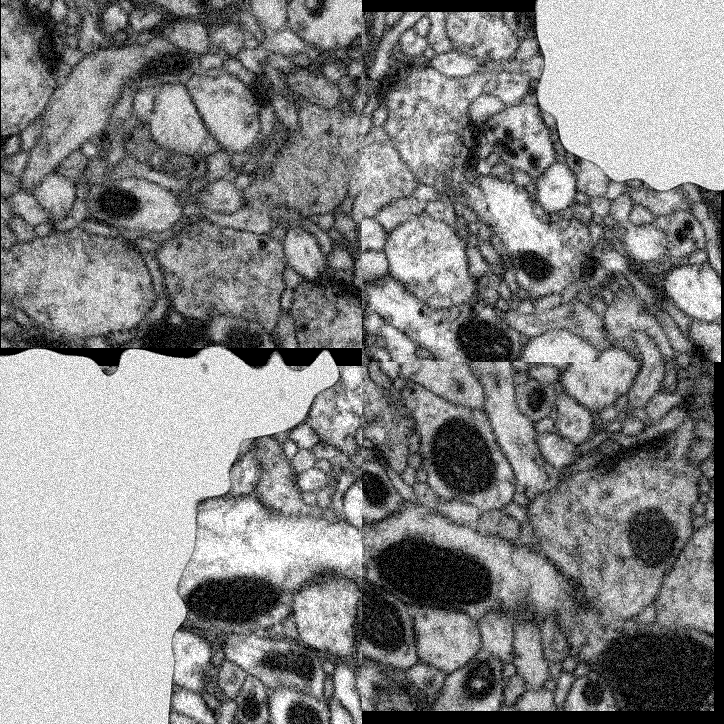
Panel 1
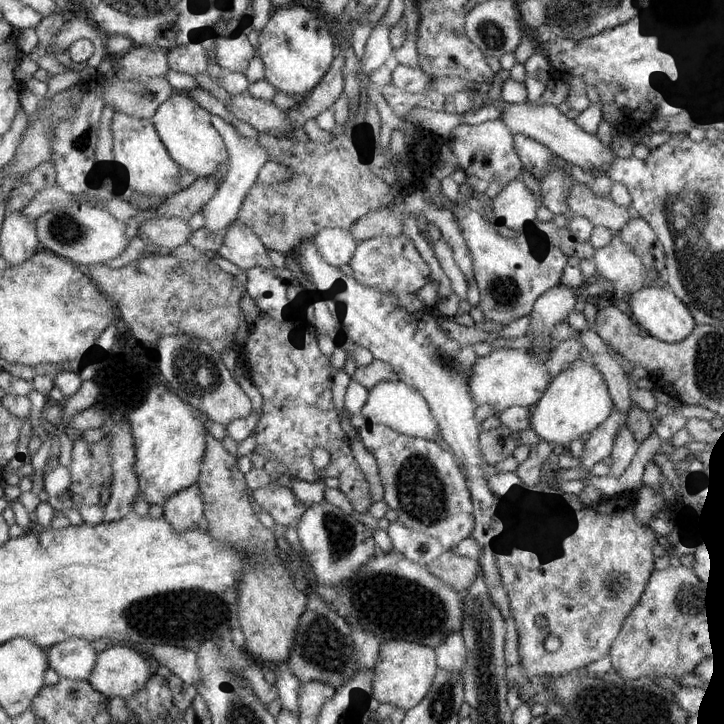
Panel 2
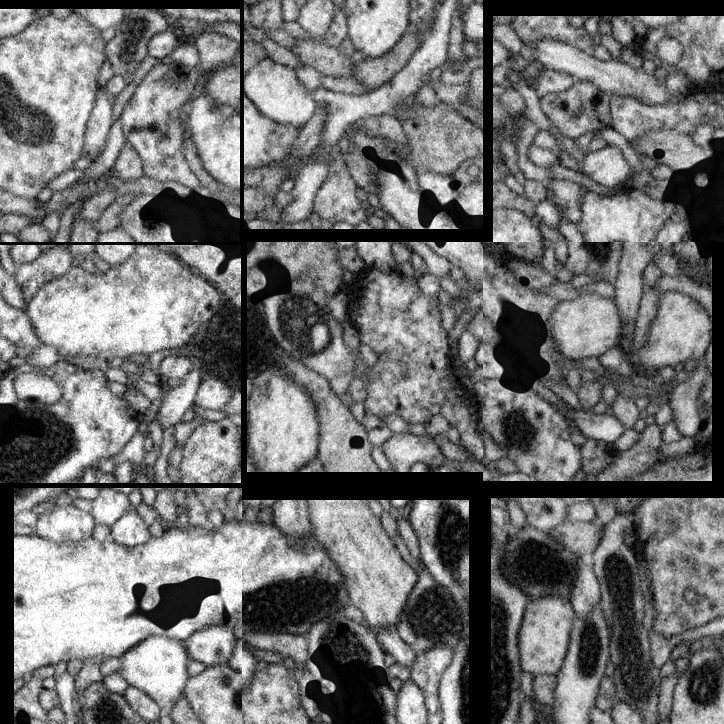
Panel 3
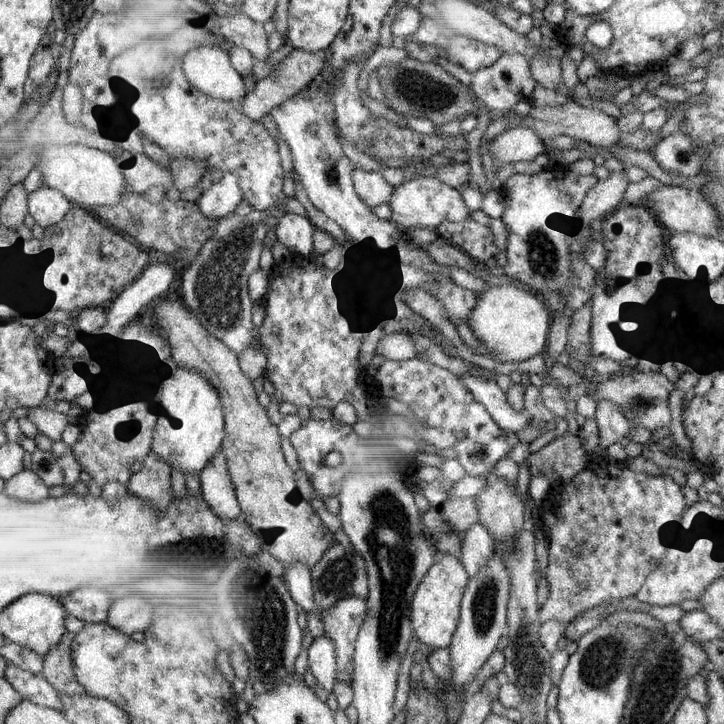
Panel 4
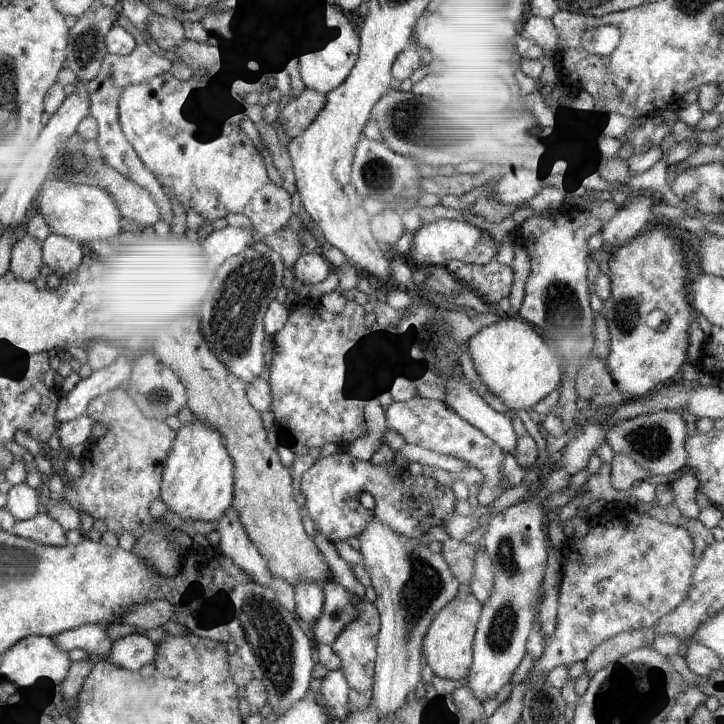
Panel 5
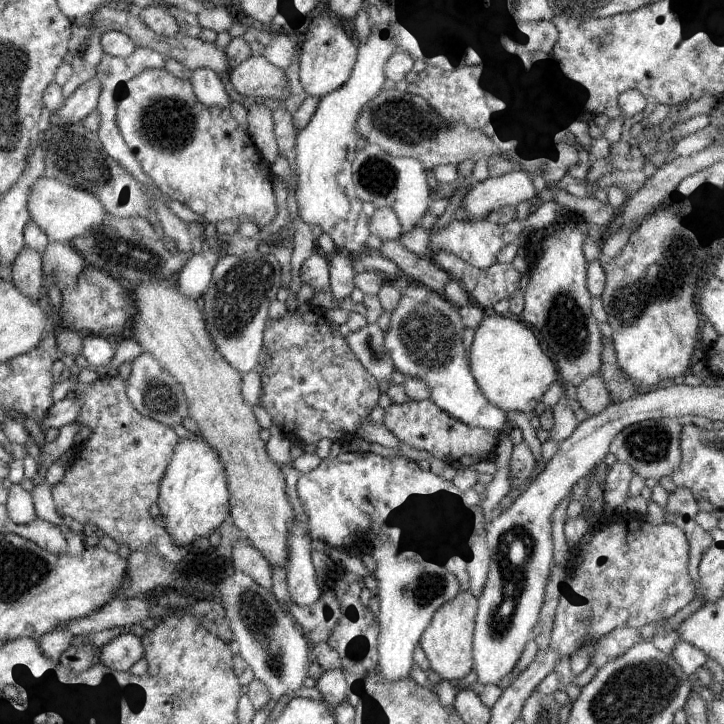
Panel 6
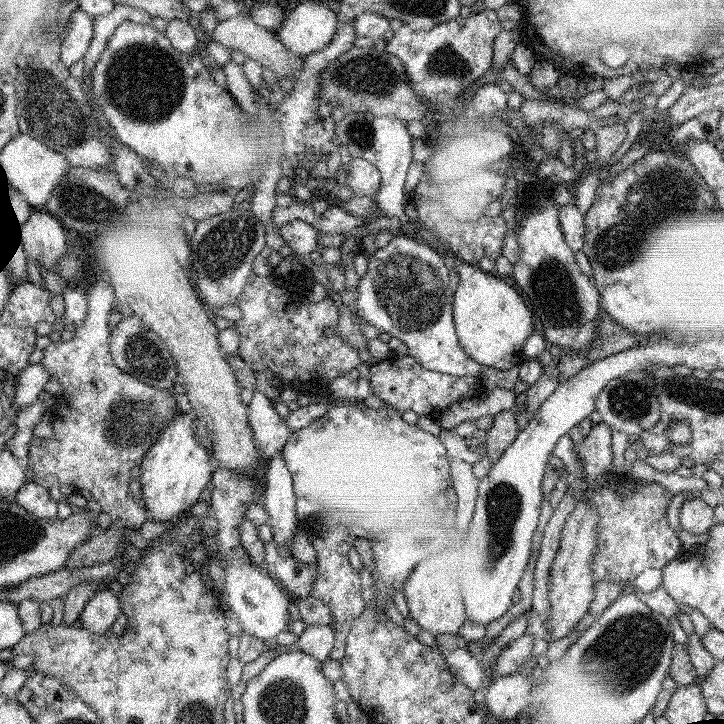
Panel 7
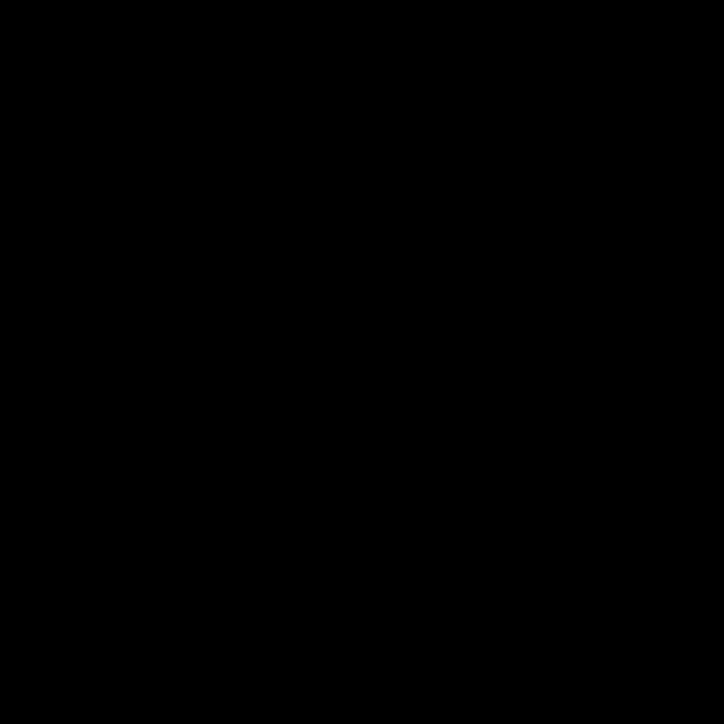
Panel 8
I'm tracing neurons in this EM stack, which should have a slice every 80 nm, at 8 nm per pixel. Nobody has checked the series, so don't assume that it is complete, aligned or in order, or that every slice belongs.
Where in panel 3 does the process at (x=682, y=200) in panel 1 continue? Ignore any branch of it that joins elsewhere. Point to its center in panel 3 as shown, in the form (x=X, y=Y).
(x=670, y=148)

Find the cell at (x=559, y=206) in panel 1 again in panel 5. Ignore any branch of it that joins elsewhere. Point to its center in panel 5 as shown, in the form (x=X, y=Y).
(x=517, y=186)

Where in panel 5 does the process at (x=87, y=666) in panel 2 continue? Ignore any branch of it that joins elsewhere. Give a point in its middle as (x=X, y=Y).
(x=93, y=639)

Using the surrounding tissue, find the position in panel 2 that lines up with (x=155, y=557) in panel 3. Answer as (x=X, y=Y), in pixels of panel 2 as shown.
(x=15, y=564)

